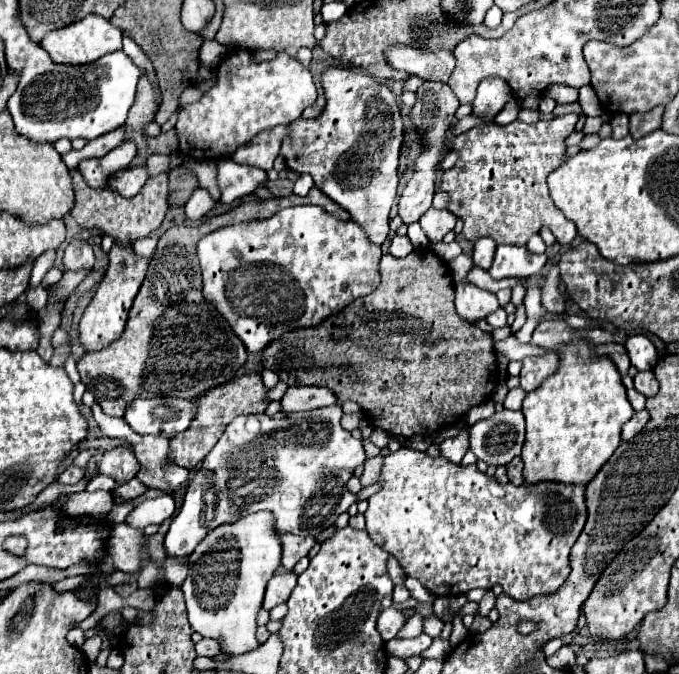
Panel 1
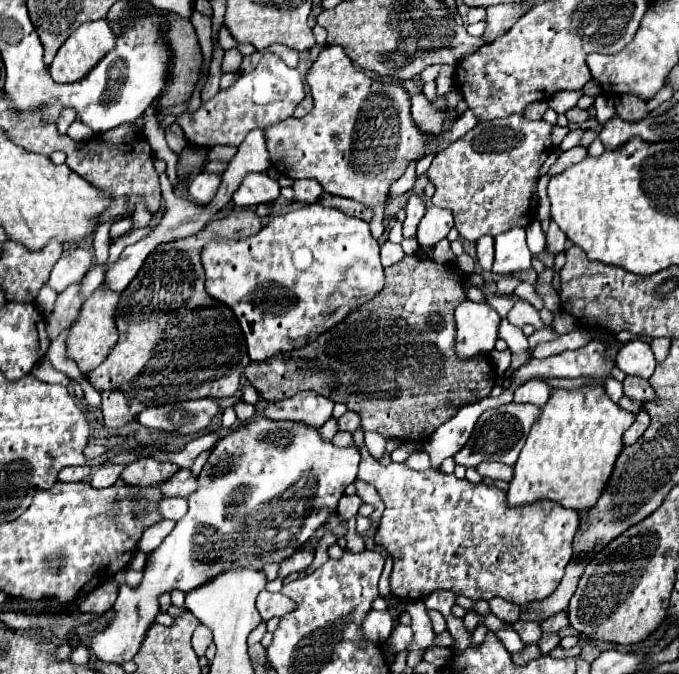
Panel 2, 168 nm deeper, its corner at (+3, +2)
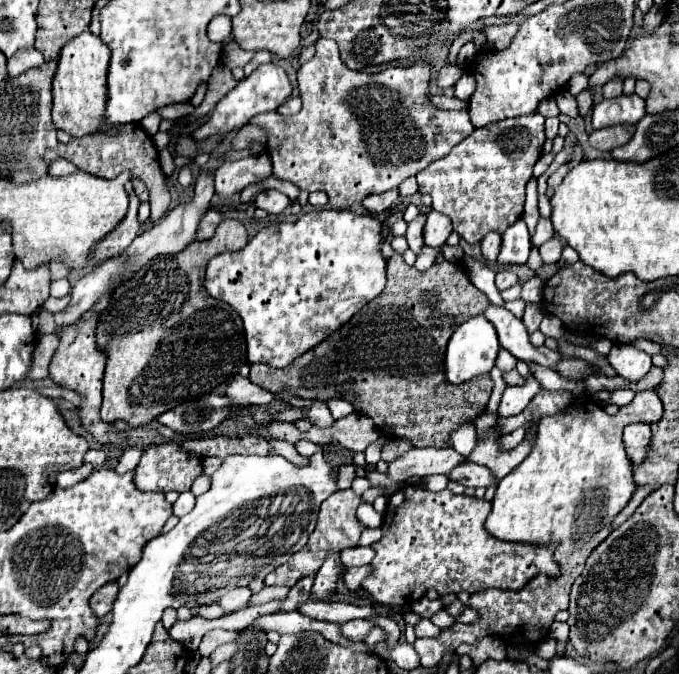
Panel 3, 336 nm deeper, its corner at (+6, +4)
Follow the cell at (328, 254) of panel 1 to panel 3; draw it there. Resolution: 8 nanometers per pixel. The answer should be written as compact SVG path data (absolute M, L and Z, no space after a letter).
M332 209L306 213L296 223L276 223L276 225L268 225L268 227L260 229L256 233L256 237L242 251L216 255L208 263L206 279L204 279L204 289L208 291L210 297L232 305L232 309L236 309L236 313L240 313L240 317L244 321L248 361L250 363L266 363L270 367L286 367L296 357L300 357L302 353L306 353L308 349L316 347L320 341L330 337L336 329L346 325L348 319L352 319L368 301L378 297L384 291L384 285L386 285L386 259L382 255L382 223L378 219L374 219L374 217L370 217L370 215L354 215L352 211L332 211Z

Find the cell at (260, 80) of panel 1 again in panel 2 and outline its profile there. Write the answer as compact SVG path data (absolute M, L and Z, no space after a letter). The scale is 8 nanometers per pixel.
M263 53L259 65L251 73L243 73L229 89L221 89L213 99L203 103L193 113L177 115L177 125L183 129L185 139L199 147L231 145L239 147L245 135L257 127L269 127L293 115L299 101L305 99L305 81L301 73L287 67L277 55Z

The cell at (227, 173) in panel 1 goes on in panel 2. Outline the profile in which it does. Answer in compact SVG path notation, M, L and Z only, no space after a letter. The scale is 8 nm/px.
M247 173L233 193L233 203L239 207L269 203L279 197L279 183L271 179L267 173Z

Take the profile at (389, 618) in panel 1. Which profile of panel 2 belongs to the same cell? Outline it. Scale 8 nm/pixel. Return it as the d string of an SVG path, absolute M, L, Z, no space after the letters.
M371 611L363 621L363 633L375 643L385 643L393 633L393 617L389 611Z

